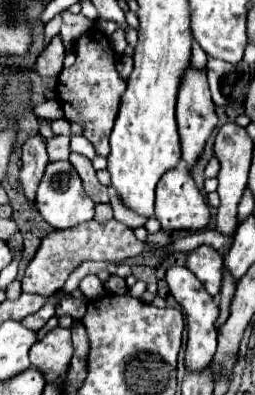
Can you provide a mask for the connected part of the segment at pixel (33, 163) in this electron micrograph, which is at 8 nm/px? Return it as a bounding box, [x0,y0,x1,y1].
[20,135,50,205]

